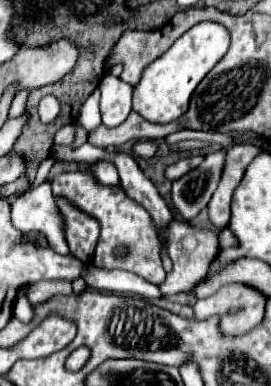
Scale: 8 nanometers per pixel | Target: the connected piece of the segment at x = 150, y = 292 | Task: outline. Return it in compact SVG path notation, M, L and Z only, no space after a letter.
M85 264L85 270L81 272L83 280L87 282L89 288L95 290L103 290L103 292L115 292L115 294L131 295L139 294L147 300L159 298L161 290L143 280L141 276L133 274L133 272L125 272L125 270L105 270L105 268L97 268L93 264Z

